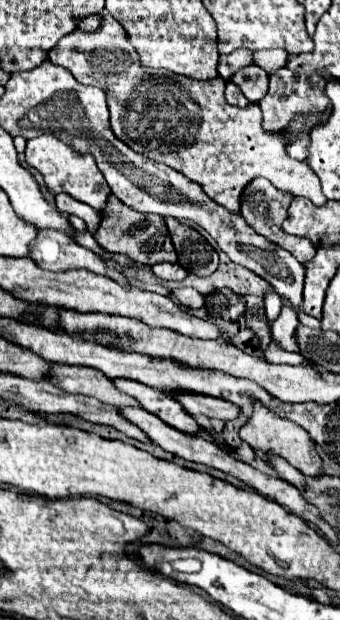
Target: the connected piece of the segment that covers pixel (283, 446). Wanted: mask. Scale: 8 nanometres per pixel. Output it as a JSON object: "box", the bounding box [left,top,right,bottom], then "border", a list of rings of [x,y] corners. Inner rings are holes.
{"box":[241,400,321,476],"border":[[[257,400],[253,402],[253,412],[247,424],[241,428],[241,440],[245,440],[255,450],[255,454],[265,462],[267,462],[267,454],[277,454],[277,456],[283,456],[289,464],[293,464],[297,470],[301,470],[307,476],[317,476],[321,472],[321,458],[315,452],[315,446],[309,434],[295,422],[279,418],[275,412],[271,412]]]}

